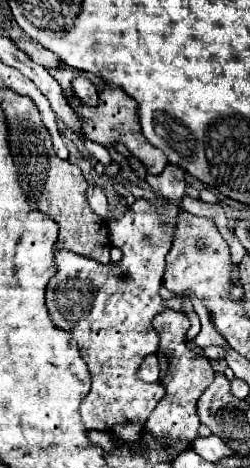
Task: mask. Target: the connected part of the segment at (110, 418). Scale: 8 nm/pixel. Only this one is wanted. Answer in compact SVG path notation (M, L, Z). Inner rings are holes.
M171 163L163 173L147 175L145 179L159 193L161 203L137 199L121 219L111 221L111 239L123 251L121 261L101 265L71 251L57 251L57 275L49 281L47 289L47 307L53 323L73 331L73 339L89 367L93 383L79 413L83 425L95 431L109 431L113 425L133 421L135 417L145 423L157 401L165 395L161 383L137 379L137 369L159 345L151 319L161 311L159 287L163 283L165 255L173 241L173 225L169 221L177 217L187 185L185 171Z

